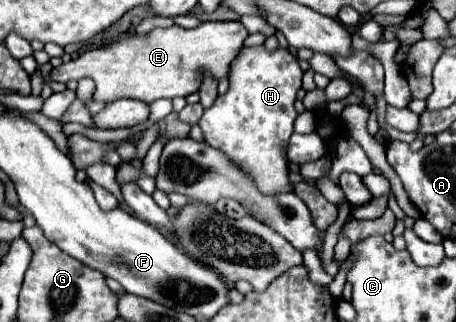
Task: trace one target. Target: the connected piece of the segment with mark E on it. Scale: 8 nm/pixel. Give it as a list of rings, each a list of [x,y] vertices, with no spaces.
[[[204,21],[194,29],[172,25],[168,29],[154,29],[148,37],[122,35],[106,47],[90,49],[78,59],[52,69],[52,79],[68,83],[70,79],[80,81],[90,77],[96,83],[94,101],[104,103],[116,99],[140,99],[152,103],[156,99],[188,97],[200,89],[204,77],[216,81],[228,77],[230,63],[244,47],[246,37],[248,31],[240,21]]]

